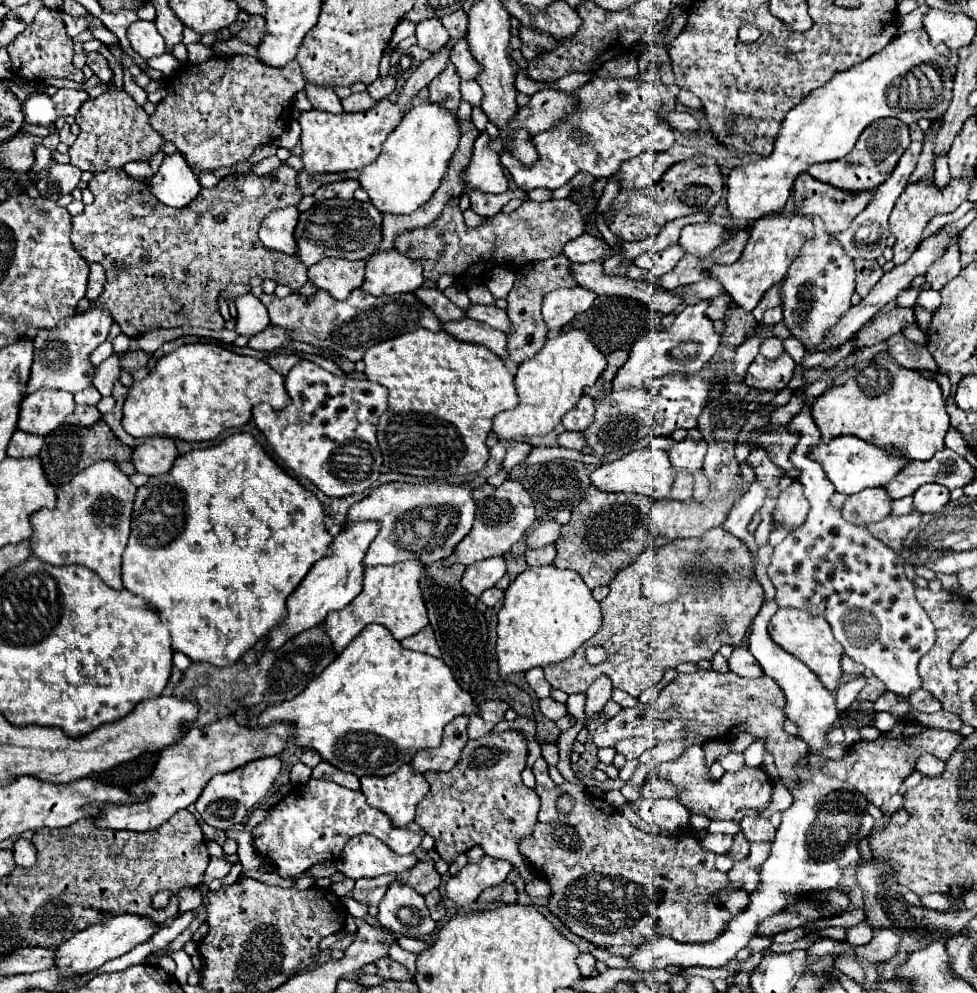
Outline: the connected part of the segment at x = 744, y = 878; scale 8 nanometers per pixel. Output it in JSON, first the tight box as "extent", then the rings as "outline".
{"extent":[729,858,761,892],"outline":[[[743,858],[743,860],[737,860],[729,870],[729,880],[733,882],[733,888],[743,888],[747,892],[753,892],[759,884],[759,874],[761,874],[761,868],[759,866],[751,868],[747,864],[747,858]]]}

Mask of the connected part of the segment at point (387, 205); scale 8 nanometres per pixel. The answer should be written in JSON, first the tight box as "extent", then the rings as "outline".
{"extent":[359,102,461,214],"outline":[[[425,102],[411,108],[399,126],[389,134],[383,144],[381,156],[365,166],[359,184],[369,192],[373,206],[383,214],[409,214],[415,212],[439,188],[449,160],[457,150],[461,138],[459,118],[455,112],[441,104]]]}

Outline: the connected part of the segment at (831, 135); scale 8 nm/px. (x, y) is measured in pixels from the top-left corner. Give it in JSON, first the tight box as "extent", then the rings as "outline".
{"extent":[727,30,947,238],"outline":[[[925,30],[905,32],[893,38],[881,52],[847,68],[845,72],[837,72],[827,84],[805,96],[801,104],[785,116],[773,154],[755,164],[731,170],[727,180],[727,206],[735,218],[735,226],[729,230],[727,238],[739,228],[747,228],[747,222],[751,220],[781,212],[793,188],[793,180],[811,164],[847,156],[859,134],[871,122],[889,116],[899,118],[905,124],[913,124],[919,118],[937,118],[931,104],[923,104],[921,92],[929,80],[919,66],[931,62],[931,58],[945,58],[947,52],[947,46],[933,46]]]}

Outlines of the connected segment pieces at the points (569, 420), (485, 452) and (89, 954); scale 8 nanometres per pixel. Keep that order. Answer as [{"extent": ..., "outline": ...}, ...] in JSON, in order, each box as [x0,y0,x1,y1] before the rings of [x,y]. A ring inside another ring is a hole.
[{"extent":[561,394,595,432],"outline":[[[583,394],[579,398],[579,402],[561,418],[561,424],[563,424],[565,430],[583,432],[593,422],[593,412],[595,412],[593,398],[587,396],[587,394]]]},{"extent":[365,330,517,480],"outline":[[[415,330],[397,338],[389,338],[371,346],[365,356],[365,376],[389,390],[389,406],[383,412],[377,428],[377,442],[383,452],[383,464],[393,472],[443,480],[453,474],[479,472],[489,460],[489,448],[485,444],[493,416],[517,406],[517,392],[513,376],[507,372],[501,358],[489,352],[485,346],[461,342],[447,332]]]},{"extent":[57,914,161,974],"outline":[[[119,914],[119,916],[107,916],[103,922],[89,926],[87,930],[77,932],[77,936],[71,936],[65,944],[61,944],[57,948],[57,968],[61,970],[61,974],[69,974],[69,972],[91,972],[97,970],[99,966],[103,966],[107,960],[119,958],[123,954],[127,954],[129,950],[133,950],[135,946],[149,942],[157,932],[159,932],[161,924],[157,924],[155,920],[147,918],[147,916],[137,916],[137,914]]]}]

